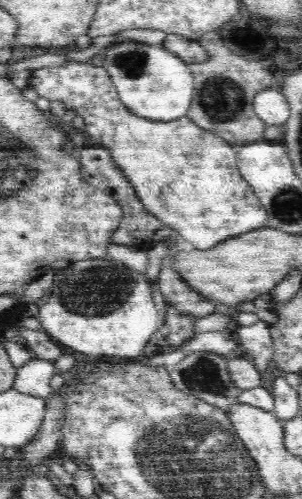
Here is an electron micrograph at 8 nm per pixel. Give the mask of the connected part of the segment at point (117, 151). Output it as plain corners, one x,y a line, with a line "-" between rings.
90,61
70,62
66,67
44,67
31,71
29,87
34,88
40,97
46,97
50,101
64,101
70,109
78,111
80,119
84,117
82,121
83,126
86,126
86,133
92,141
106,147
111,161
114,161
123,177
130,182
146,211
170,226
175,234
180,235
182,242
196,248
210,248
220,240
262,228
269,221
268,212
238,171
236,148
221,136
198,127
187,115
172,120
138,116
122,103
110,74

